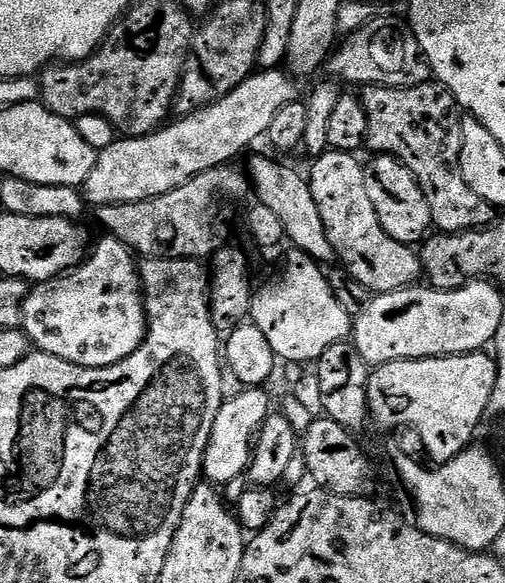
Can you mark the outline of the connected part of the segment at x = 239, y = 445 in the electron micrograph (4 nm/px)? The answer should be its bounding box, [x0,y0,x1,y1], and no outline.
[203,389,272,484]

